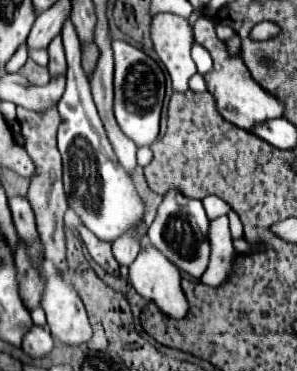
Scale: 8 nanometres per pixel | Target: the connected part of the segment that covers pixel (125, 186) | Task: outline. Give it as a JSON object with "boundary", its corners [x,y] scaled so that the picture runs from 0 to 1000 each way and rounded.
{"boundary":[[[222,49],[202,97],[215,108],[229,162],[222,248],[195,275],[195,302],[209,318],[195,345],[195,404],[215,437],[215,512],[229,523],[229,550],[256,571],[256,582],[337,647],[384,652],[404,631],[418,631],[485,588],[485,550],[438,474],[397,442],[384,404],[357,372],[357,350],[303,253],[303,221],[269,178],[269,108],[236,49]]]}

